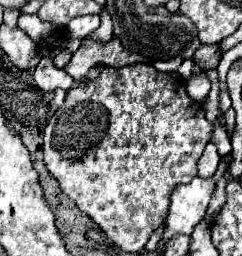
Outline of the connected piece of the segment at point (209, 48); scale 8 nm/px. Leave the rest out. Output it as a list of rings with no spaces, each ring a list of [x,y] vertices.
[[[203,45],[203,47],[199,47],[199,51],[191,59],[199,69],[209,71],[209,69],[217,69],[221,55],[223,53],[219,51],[219,45]]]

